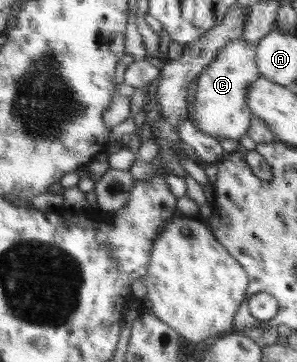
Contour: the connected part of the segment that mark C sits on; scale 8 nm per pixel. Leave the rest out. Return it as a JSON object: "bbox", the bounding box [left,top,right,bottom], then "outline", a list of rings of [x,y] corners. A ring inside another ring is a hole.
{"bbox":[191,38,261,142],"outline":[[[241,38],[227,44],[207,66],[197,79],[197,94],[193,104],[193,118],[191,122],[204,133],[212,137],[227,137],[239,142],[251,126],[253,114],[249,105],[245,104],[247,89],[259,79],[261,75],[255,64],[256,46],[247,44]]]}

